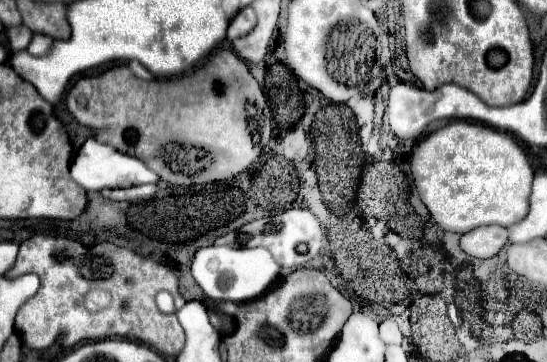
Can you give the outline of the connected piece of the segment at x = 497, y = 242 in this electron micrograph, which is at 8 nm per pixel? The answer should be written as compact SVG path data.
M500 225L478 227L470 233L464 233L460 239L462 251L478 259L488 259L488 257L498 255L506 243L508 243L508 229Z

